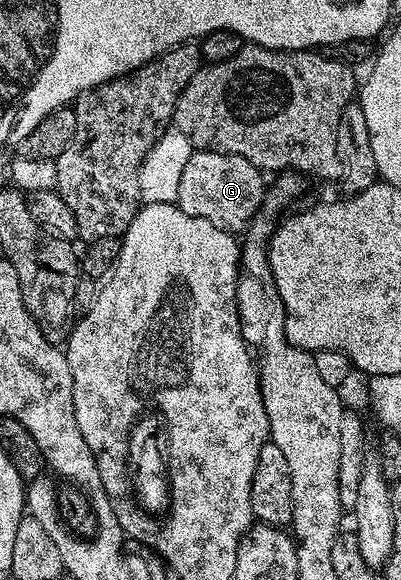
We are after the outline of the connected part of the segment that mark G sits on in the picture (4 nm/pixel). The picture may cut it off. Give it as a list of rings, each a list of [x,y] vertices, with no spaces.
[[[196,150],[182,170],[176,205],[186,214],[206,218],[206,222],[214,222],[214,226],[222,230],[240,234],[261,211],[266,195],[266,180],[264,184],[263,178],[261,169],[238,154]]]

